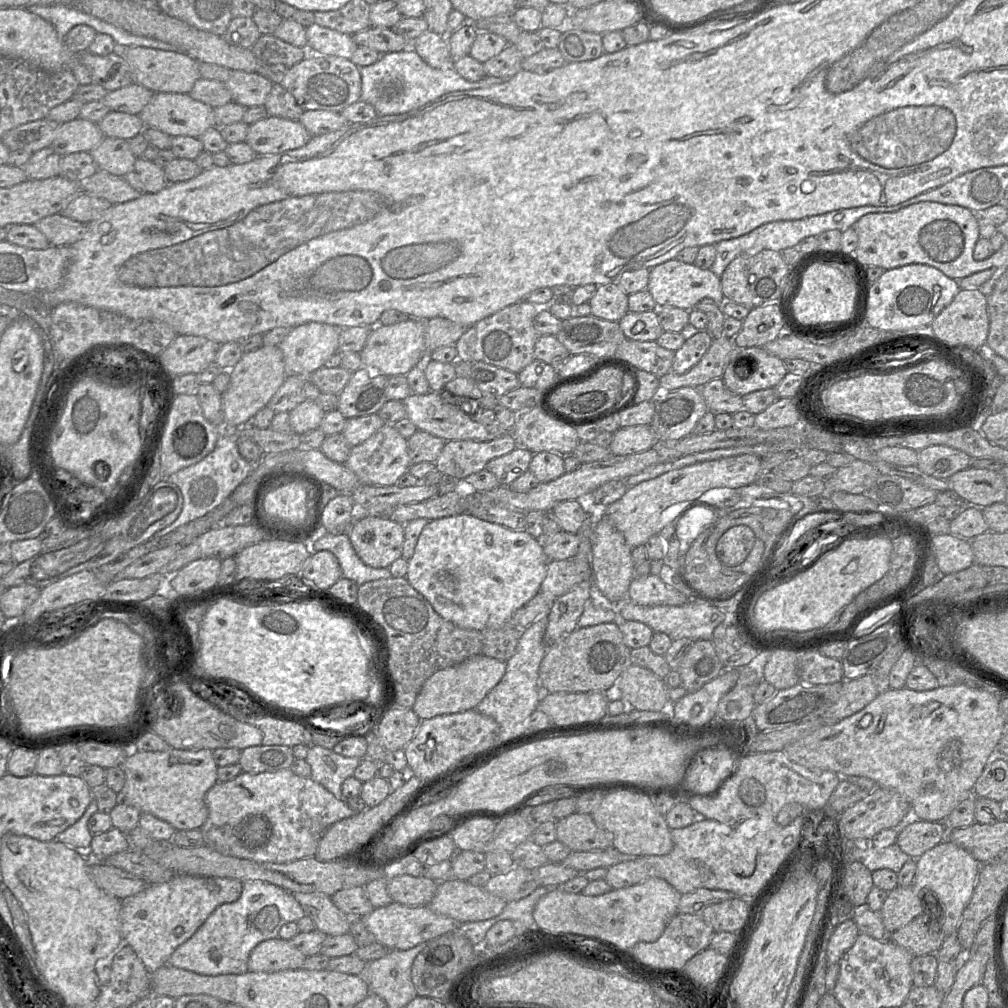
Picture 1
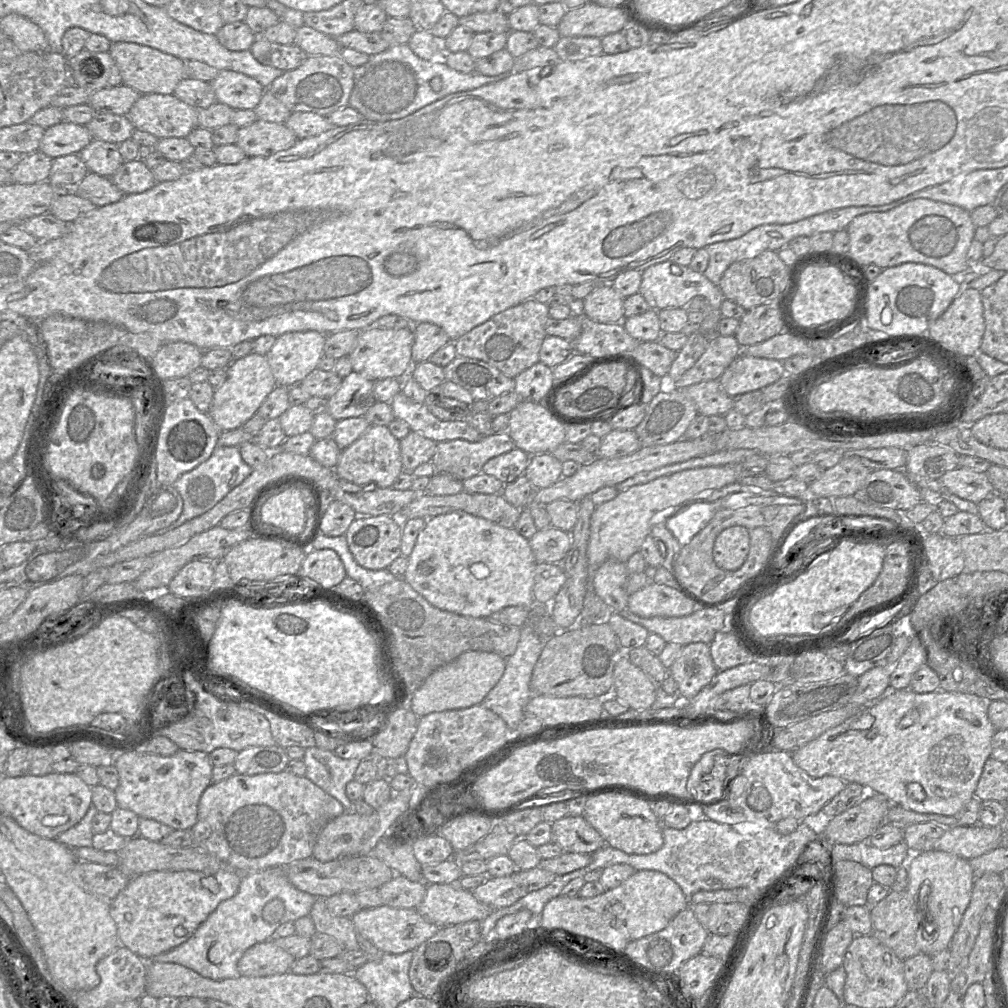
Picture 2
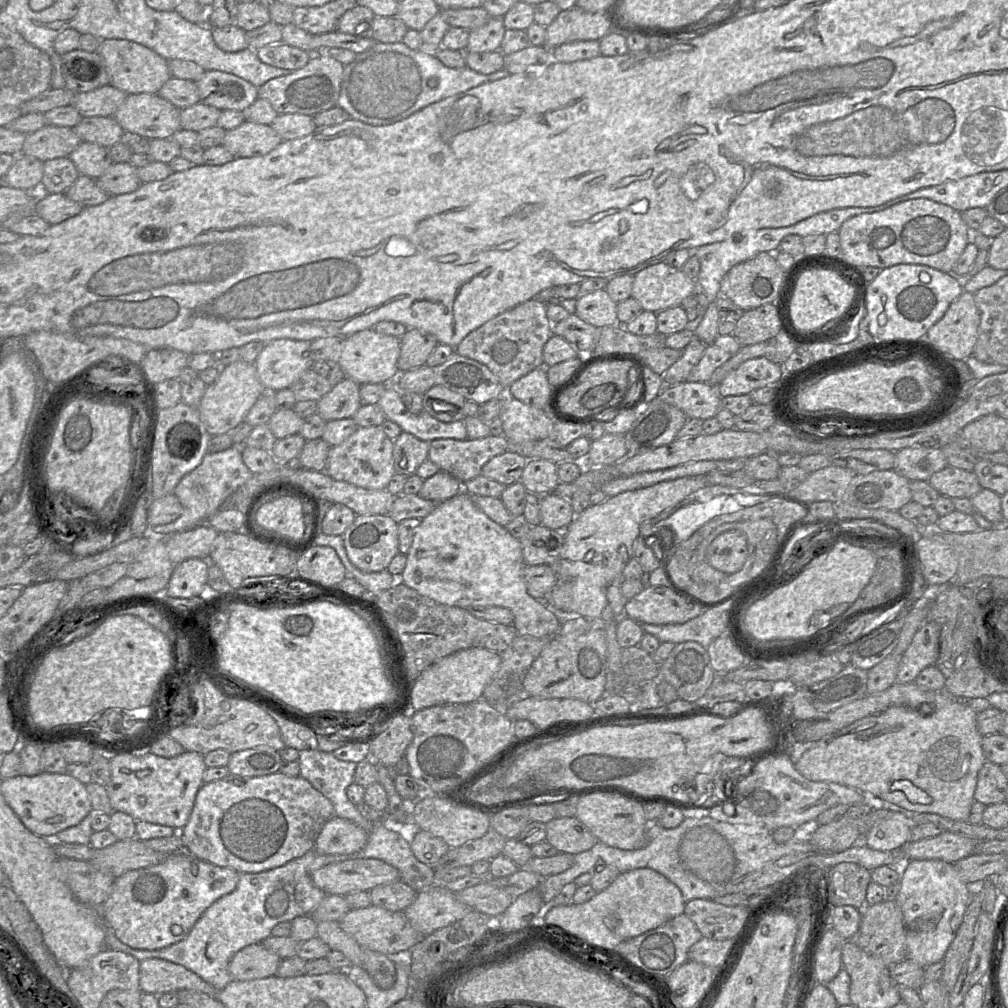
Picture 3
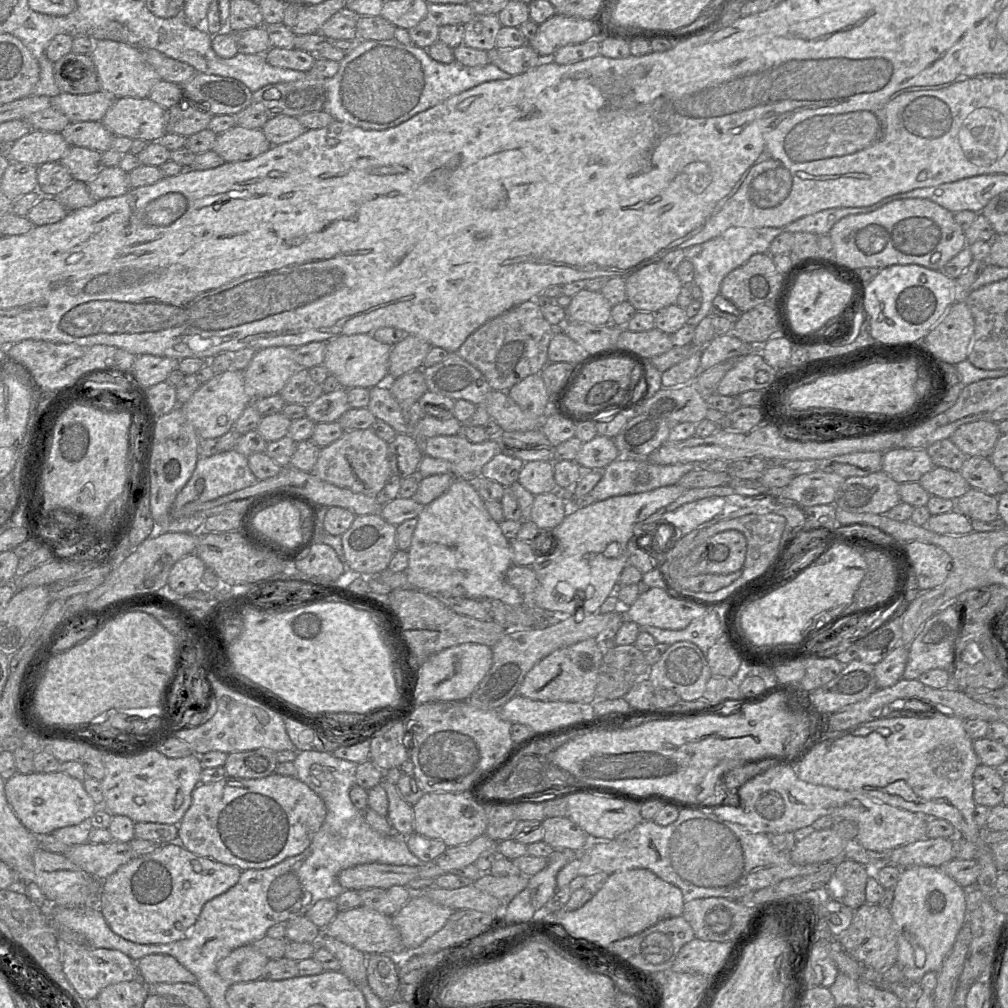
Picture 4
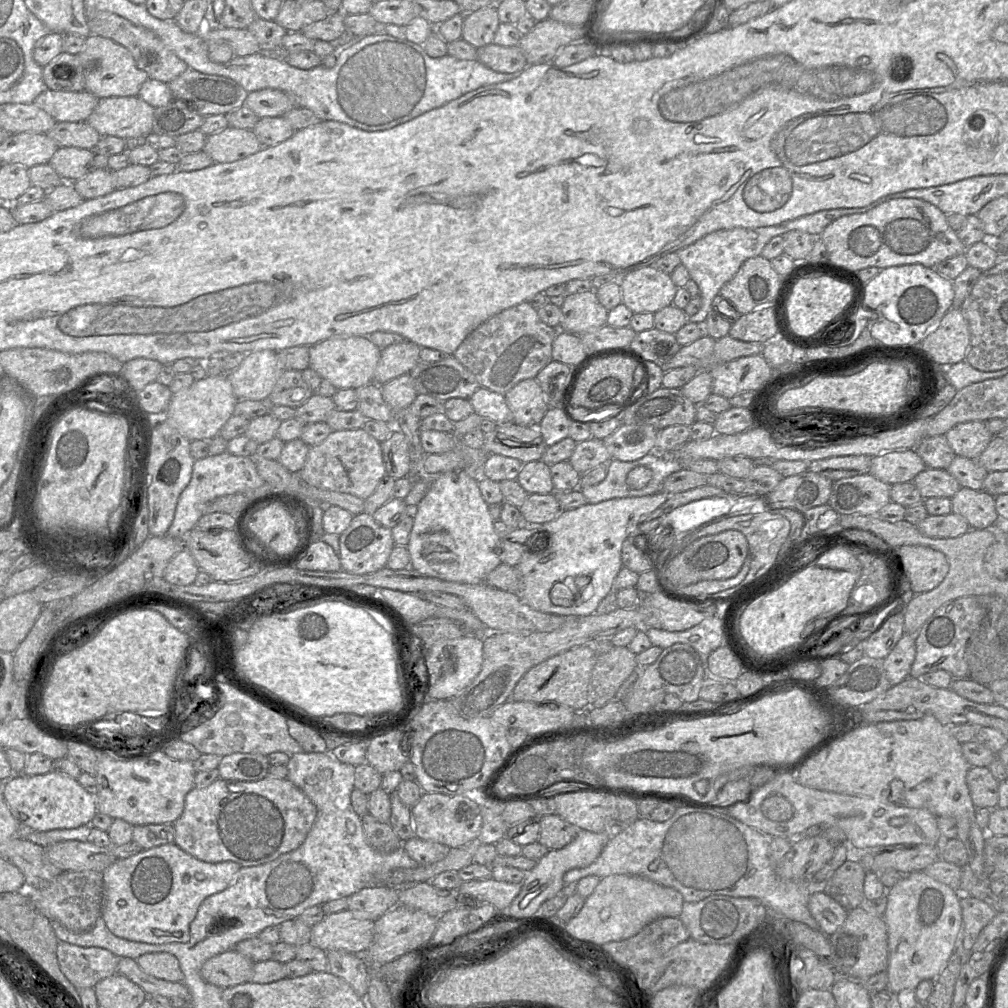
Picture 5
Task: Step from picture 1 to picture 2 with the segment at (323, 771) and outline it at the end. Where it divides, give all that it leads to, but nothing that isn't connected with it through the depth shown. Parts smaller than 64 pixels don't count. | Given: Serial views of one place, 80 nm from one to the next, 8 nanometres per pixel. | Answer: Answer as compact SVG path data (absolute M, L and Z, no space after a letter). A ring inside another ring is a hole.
M313 746L305 749L303 761L306 765L305 776L309 780L341 802L346 814L357 813L345 788L354 779L359 759L344 759L333 751Z

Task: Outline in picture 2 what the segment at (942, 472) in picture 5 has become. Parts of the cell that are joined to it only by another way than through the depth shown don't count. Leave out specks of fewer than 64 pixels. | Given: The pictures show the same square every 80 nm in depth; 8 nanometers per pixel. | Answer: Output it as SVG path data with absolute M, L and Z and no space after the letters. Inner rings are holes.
M966 467L947 471L939 480L951 493L976 504L995 493L985 472L976 472Z

